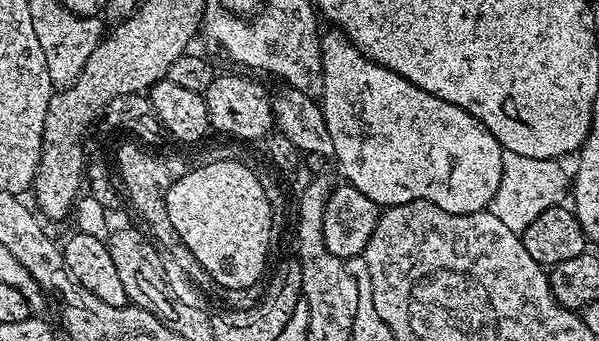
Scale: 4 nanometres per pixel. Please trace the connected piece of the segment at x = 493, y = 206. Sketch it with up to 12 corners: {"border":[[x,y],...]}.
{"border":[[502,154],[488,211],[521,234],[561,204],[569,172],[557,158]]}

